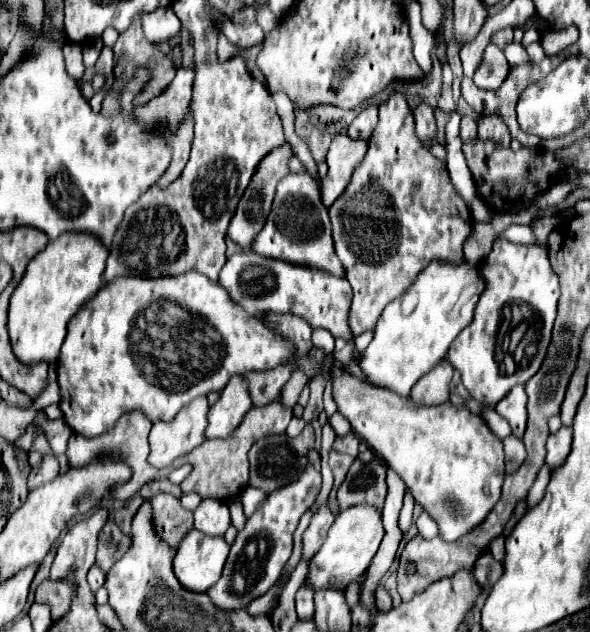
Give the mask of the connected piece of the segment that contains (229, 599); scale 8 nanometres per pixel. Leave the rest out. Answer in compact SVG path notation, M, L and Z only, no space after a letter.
M308 465L304 469L304 475L300 475L296 483L290 483L288 487L284 487L284 491L274 491L266 497L264 507L260 507L260 511L256 511L256 515L252 515L246 527L238 533L230 549L228 561L224 565L222 577L214 587L206 591L216 607L226 611L246 609L252 599L264 595L276 583L276 579L280 577L280 571L284 569L284 563L292 555L292 547L294 547L292 535L298 527L298 521L304 515L304 511L312 507L320 491L320 485L322 485L320 471Z

